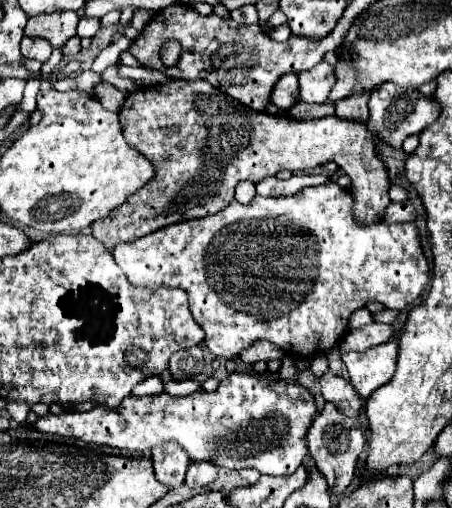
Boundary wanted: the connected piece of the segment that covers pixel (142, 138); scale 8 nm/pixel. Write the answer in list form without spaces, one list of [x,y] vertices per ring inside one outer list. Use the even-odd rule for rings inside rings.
[[[170,82],[166,86],[140,88],[128,94],[124,108],[120,110],[120,122],[126,142],[146,156],[154,166],[154,176],[128,196],[128,200],[114,208],[106,218],[92,224],[92,236],[106,248],[114,248],[118,242],[130,242],[150,232],[156,232],[168,224],[204,218],[218,214],[234,200],[234,188],[242,180],[258,184],[268,176],[276,176],[278,170],[312,170],[326,162],[336,162],[352,180],[352,214],[358,224],[374,224],[384,218],[388,198],[388,172],[382,160],[376,156],[376,138],[368,134],[366,126],[354,126],[354,122],[342,122],[338,116],[326,116],[310,122],[290,122],[290,118],[278,118],[268,112],[246,110],[240,102],[234,102],[228,94],[222,94],[210,82]]]

